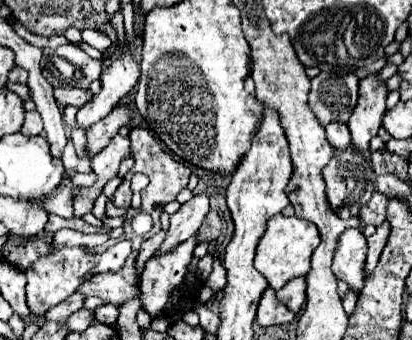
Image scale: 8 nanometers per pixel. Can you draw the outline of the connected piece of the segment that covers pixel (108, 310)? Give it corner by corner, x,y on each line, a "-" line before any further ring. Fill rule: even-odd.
103,304
99,308
95,308
95,316
103,322
103,324
113,324
117,320
117,308
111,304

